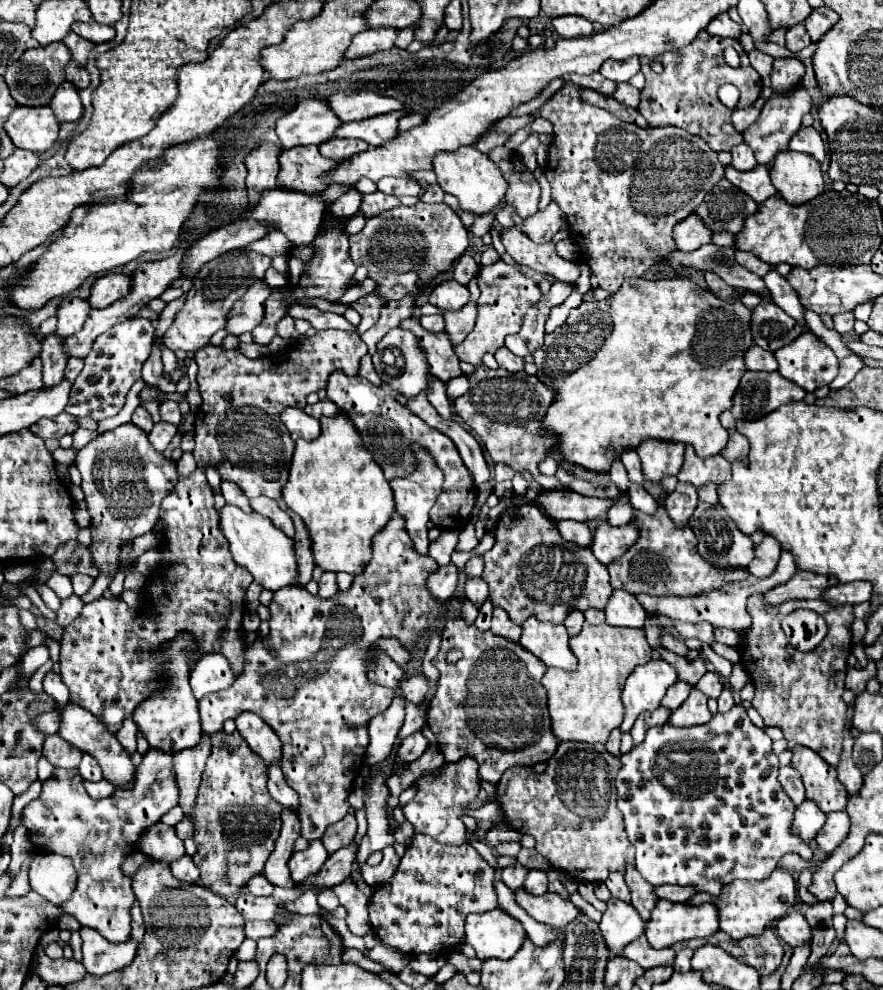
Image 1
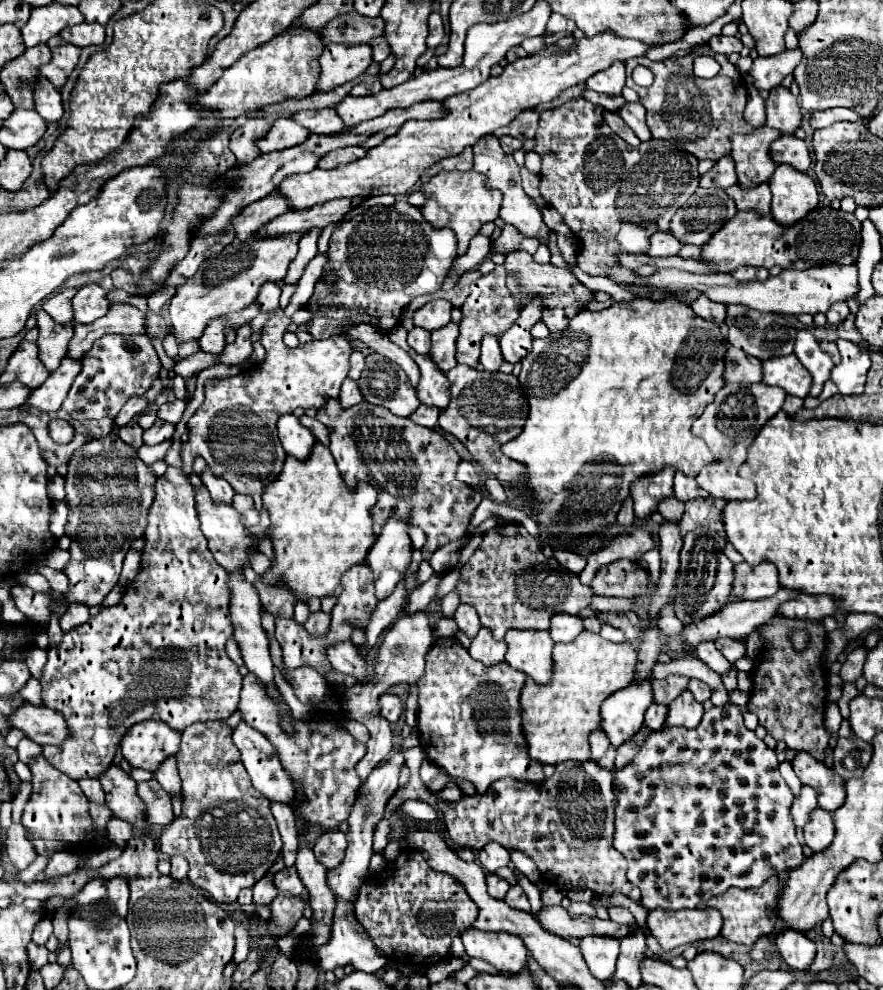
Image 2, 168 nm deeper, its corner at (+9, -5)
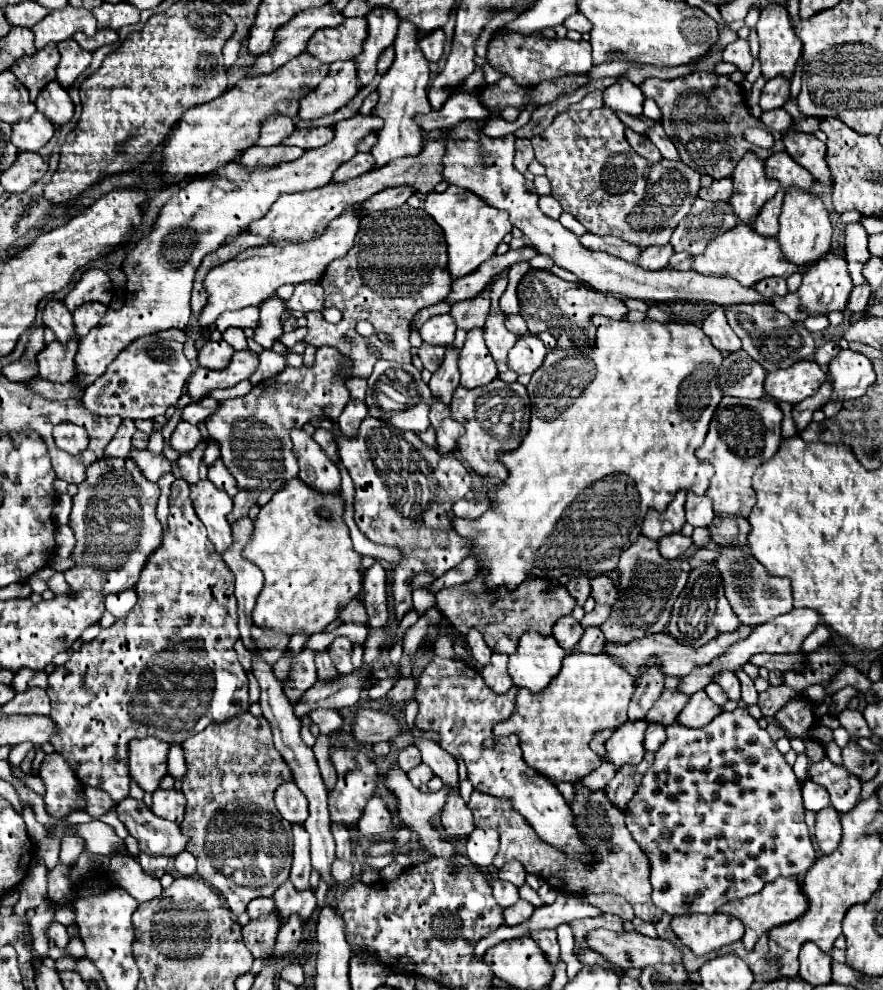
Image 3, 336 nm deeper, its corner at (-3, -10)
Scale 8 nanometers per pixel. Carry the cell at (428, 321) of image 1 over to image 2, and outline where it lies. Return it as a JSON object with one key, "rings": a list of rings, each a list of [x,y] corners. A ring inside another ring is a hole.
{"rings":[[[414,326],[414,328],[408,332],[408,344],[410,344],[410,348],[416,350],[418,354],[428,354],[428,352],[430,352],[430,332]]]}

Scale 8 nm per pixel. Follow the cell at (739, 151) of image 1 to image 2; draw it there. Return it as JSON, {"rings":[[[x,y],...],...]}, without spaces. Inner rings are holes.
{"rings":[[[722,156],[702,178],[700,186],[704,188],[728,188],[734,186],[736,180],[736,166],[732,164],[732,156]]]}

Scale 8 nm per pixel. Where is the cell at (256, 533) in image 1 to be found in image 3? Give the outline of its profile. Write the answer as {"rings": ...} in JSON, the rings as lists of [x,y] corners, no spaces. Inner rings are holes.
{"rings":[[[200,479],[190,485],[190,499],[196,515],[208,529],[208,537],[218,553],[224,553],[232,543],[232,529],[226,515],[232,511],[232,499],[226,491],[218,489],[210,479]]]}

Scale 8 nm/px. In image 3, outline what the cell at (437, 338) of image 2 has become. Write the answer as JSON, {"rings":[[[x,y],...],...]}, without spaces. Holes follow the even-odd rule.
{"rings":[[[452,347],[446,349],[446,357],[444,363],[440,365],[440,369],[432,375],[428,387],[432,391],[432,395],[436,399],[440,399],[444,405],[450,405],[452,393],[456,391],[460,381],[460,371],[458,371],[458,351],[454,351]]]}

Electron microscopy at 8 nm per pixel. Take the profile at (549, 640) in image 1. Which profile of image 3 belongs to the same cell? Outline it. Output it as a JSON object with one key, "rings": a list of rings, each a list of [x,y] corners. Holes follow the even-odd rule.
{"rings":[[[528,631],[520,637],[516,653],[510,655],[508,673],[516,687],[538,693],[560,673],[564,657],[566,651],[552,635],[544,637],[536,631]]]}

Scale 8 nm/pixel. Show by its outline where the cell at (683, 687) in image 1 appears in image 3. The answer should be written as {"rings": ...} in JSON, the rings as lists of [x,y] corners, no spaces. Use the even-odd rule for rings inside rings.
{"rings":[[[648,725],[646,733],[644,733],[644,751],[656,753],[656,749],[660,749],[660,745],[666,741],[666,733],[662,725]]]}

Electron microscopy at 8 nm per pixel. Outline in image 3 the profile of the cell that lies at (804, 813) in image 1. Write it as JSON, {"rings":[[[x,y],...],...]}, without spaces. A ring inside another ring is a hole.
{"rings":[[[806,781],[802,787],[802,795],[804,795],[804,805],[812,811],[820,811],[824,807],[830,805],[828,801],[828,791],[822,785],[816,785],[814,781]]]}

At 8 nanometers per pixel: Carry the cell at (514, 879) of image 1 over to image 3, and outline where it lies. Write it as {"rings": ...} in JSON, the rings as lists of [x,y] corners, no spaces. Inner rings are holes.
{"rings":[[[500,879],[492,881],[492,889],[494,889],[492,895],[494,895],[496,903],[498,903],[502,909],[514,905],[514,903],[520,899],[520,897],[518,897],[518,889],[516,889],[514,885],[508,885],[506,881],[500,881]]]}

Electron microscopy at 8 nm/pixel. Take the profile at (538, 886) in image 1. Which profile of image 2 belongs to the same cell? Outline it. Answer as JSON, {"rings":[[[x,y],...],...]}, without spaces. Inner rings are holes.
{"rings":[[[514,884],[510,890],[508,890],[508,896],[504,898],[512,908],[516,908],[516,910],[524,910],[524,912],[530,912],[530,902],[528,902],[528,896],[524,894],[524,890],[518,886],[518,884]]]}

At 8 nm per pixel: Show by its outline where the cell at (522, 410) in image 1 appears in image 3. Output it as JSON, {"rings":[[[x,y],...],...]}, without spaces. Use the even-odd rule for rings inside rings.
{"rings":[[[500,379],[490,381],[488,385],[476,389],[458,387],[452,397],[452,419],[462,423],[466,433],[458,441],[458,457],[480,477],[506,479],[508,471],[498,461],[498,455],[504,451],[514,451],[524,435],[528,433],[530,421],[530,399],[526,387],[520,383],[504,383]]]}

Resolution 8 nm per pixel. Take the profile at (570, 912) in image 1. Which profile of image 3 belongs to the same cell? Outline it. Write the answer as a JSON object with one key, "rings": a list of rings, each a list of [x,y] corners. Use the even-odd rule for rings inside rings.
{"rings":[[[596,929],[588,935],[588,945],[608,957],[622,969],[646,967],[656,963],[682,963],[682,951],[666,939],[650,939],[636,931],[614,933],[608,929]]]}

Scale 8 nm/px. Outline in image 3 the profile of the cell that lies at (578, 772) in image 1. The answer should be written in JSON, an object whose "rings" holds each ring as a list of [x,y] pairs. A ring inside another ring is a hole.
{"rings":[[[580,783],[574,785],[576,789],[576,801],[572,803],[572,811],[576,815],[576,827],[584,835],[584,841],[594,849],[596,863],[584,865],[580,861],[570,861],[564,853],[554,849],[552,845],[538,839],[534,829],[524,821],[520,813],[512,809],[512,803],[508,799],[496,799],[492,795],[472,791],[468,807],[474,813],[476,827],[490,827],[500,831],[500,851],[494,859],[494,867],[502,867],[506,861],[516,859],[524,865],[528,873],[538,875],[544,883],[548,883],[552,889],[564,889],[572,895],[586,897],[590,893],[614,893],[622,895],[632,907],[636,917],[650,921],[652,917],[662,917],[664,911],[652,905],[652,885],[648,881],[650,873],[650,861],[646,853],[640,849],[640,845],[632,839],[630,831],[624,825],[624,813],[616,809],[604,795],[604,791],[584,791]]]}

